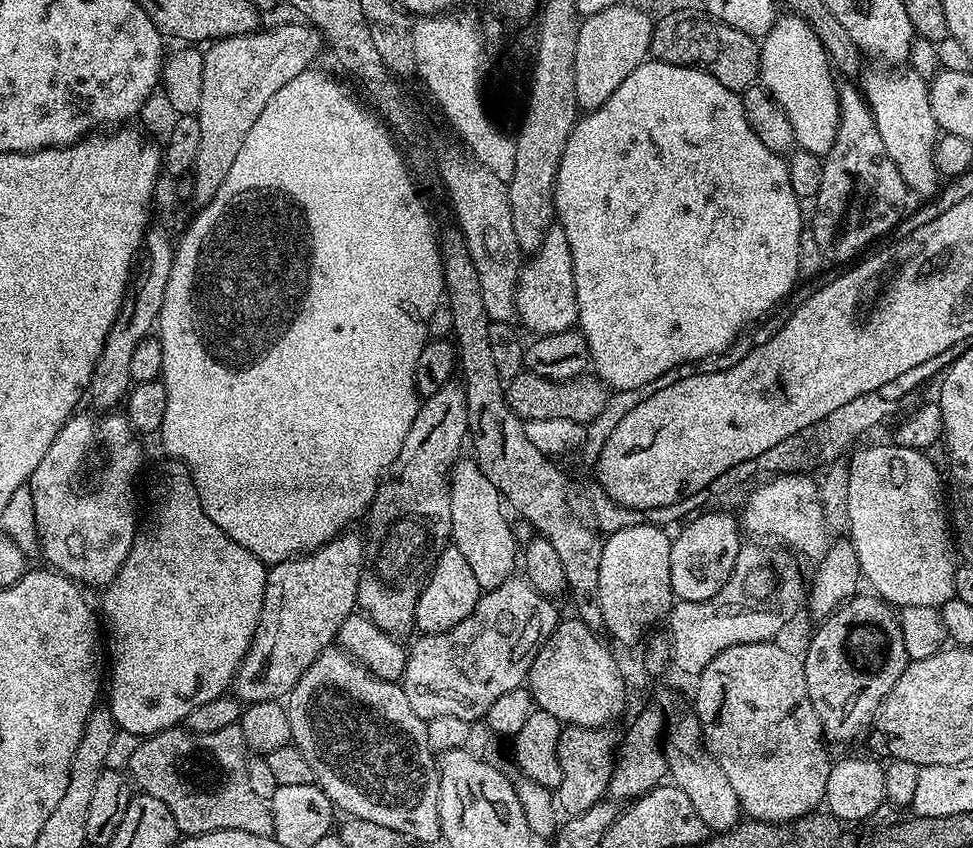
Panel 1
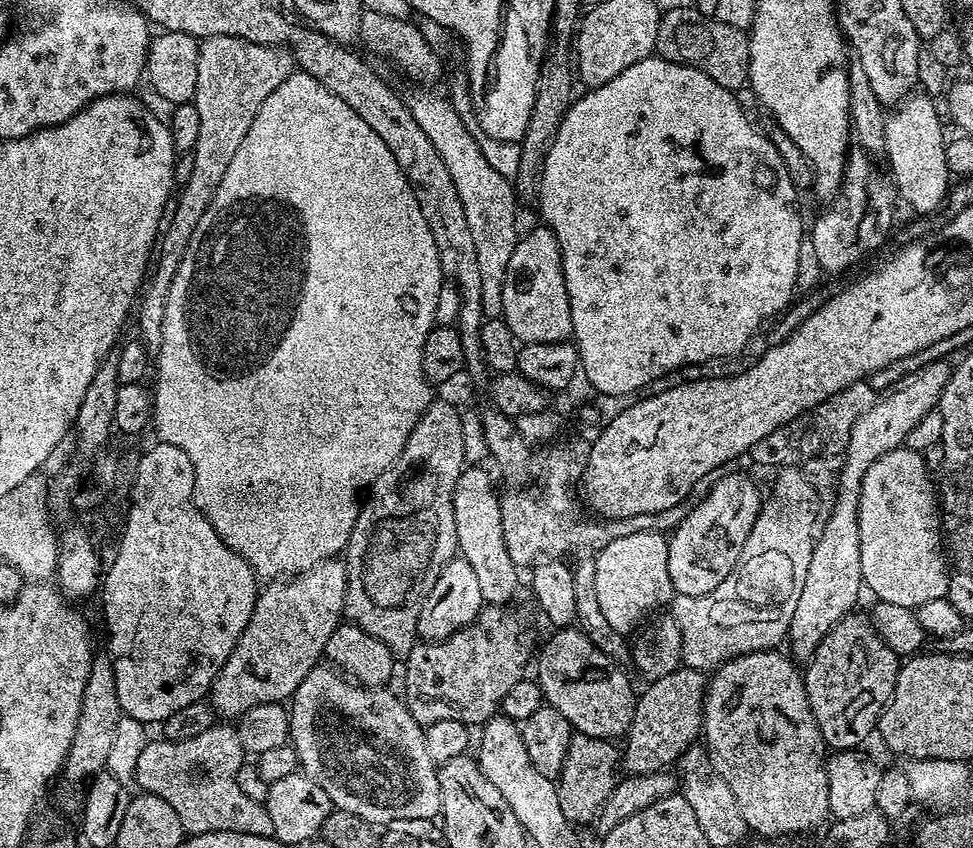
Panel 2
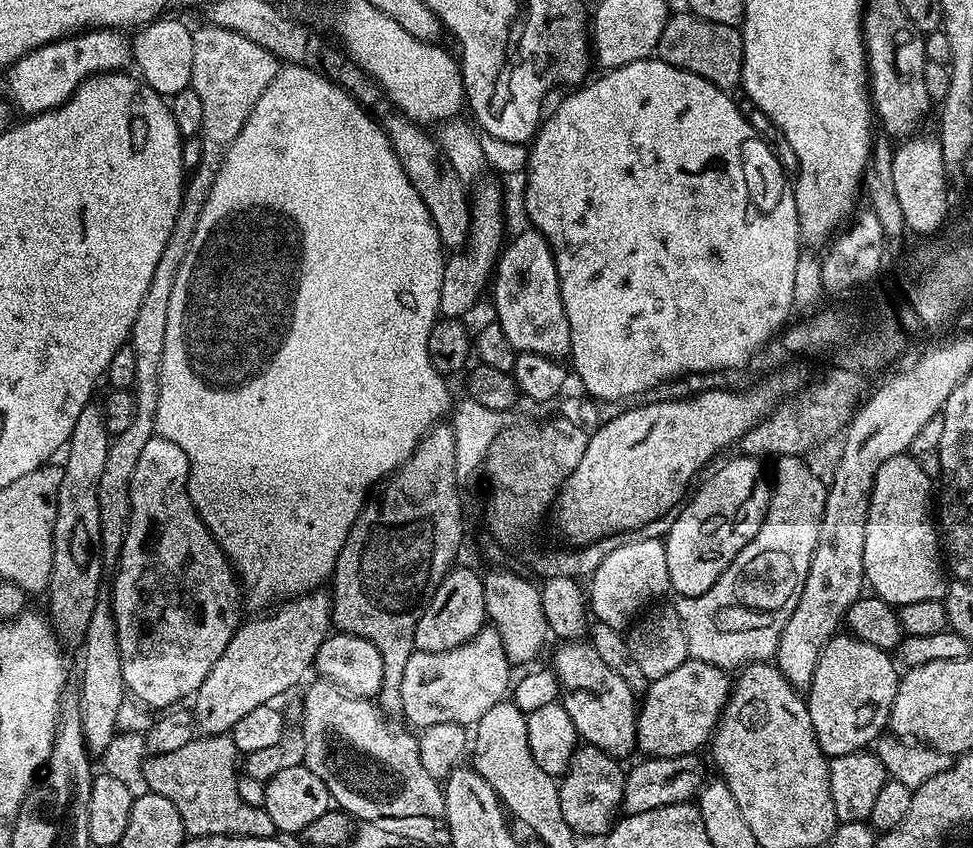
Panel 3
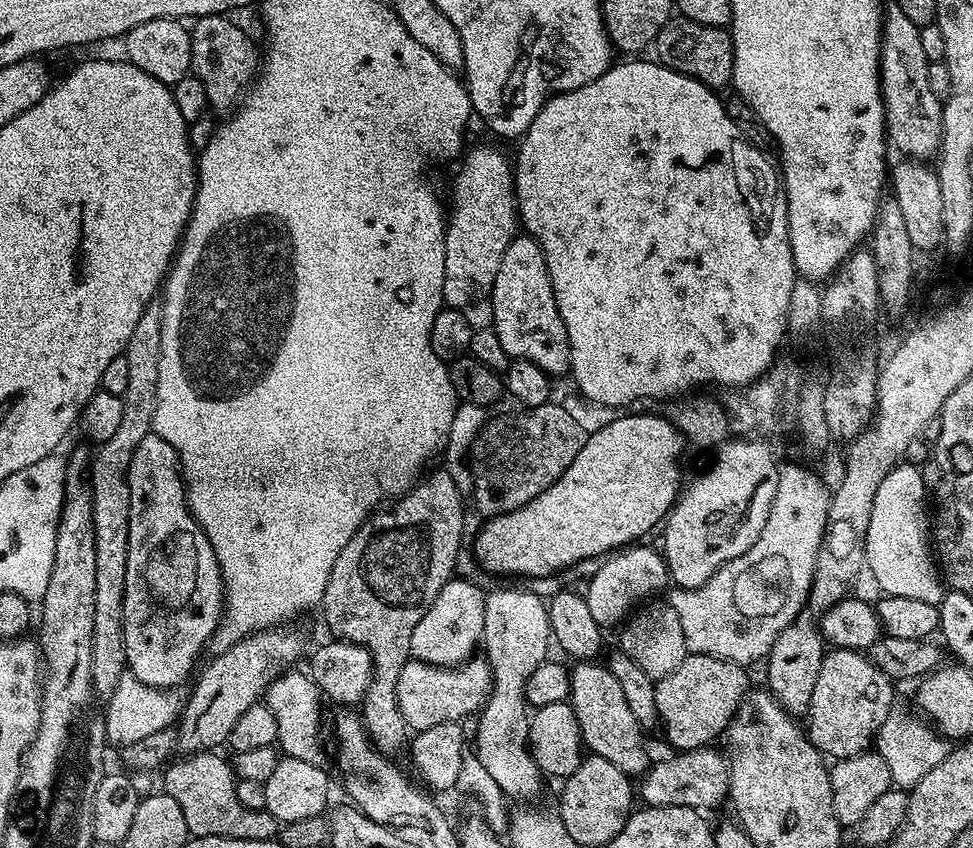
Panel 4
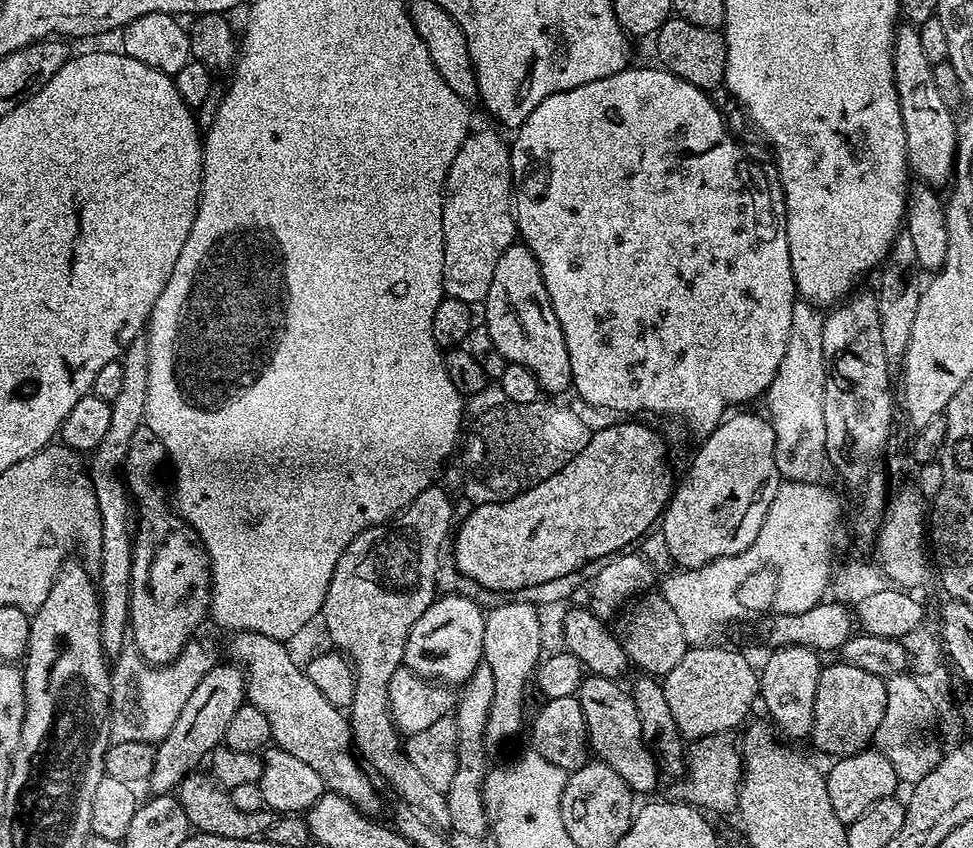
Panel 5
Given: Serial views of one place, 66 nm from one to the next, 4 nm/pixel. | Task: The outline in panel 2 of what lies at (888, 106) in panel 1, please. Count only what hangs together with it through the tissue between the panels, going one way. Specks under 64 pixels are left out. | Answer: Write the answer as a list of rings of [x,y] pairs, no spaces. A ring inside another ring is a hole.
[[[925,94],[909,95],[907,100],[900,101],[887,113],[884,125],[886,126],[886,150],[884,156],[888,165],[887,171],[892,177],[893,184],[901,201],[904,200],[913,208],[916,214],[933,214],[940,211],[949,198],[950,173],[946,166],[946,135],[944,124],[940,121],[940,112],[936,109],[937,101]]]

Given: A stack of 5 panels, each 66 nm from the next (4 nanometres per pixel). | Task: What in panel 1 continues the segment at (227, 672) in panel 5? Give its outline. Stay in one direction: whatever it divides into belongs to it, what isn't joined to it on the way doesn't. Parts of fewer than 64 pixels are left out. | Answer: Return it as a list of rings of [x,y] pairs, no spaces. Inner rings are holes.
[[[345,530],[329,544],[324,544],[303,556],[297,556],[294,560],[284,560],[281,564],[274,564],[268,568],[260,621],[230,685],[237,700],[245,705],[267,700],[283,701],[298,682],[298,678],[302,678],[302,674],[310,670],[314,658],[333,647],[342,622],[346,622],[346,618],[357,611],[358,582],[366,564],[365,537],[352,531],[356,530]]]

